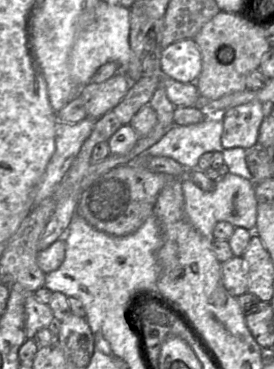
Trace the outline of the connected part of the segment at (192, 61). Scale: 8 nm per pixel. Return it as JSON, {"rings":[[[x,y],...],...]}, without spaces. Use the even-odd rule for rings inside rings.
{"rings":[[[193,39],[176,41],[161,51],[164,76],[182,83],[194,83],[202,70],[202,57]]]}

